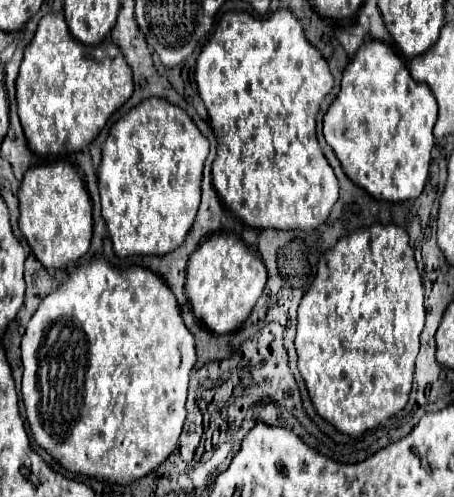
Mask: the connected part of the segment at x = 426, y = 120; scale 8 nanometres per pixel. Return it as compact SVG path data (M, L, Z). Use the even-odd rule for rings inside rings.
M367 41L343 71L341 89L323 115L323 135L339 157L347 177L377 199L407 201L417 199L425 187L435 145L433 125L437 121L437 101L425 83L417 83L401 57L383 41Z

